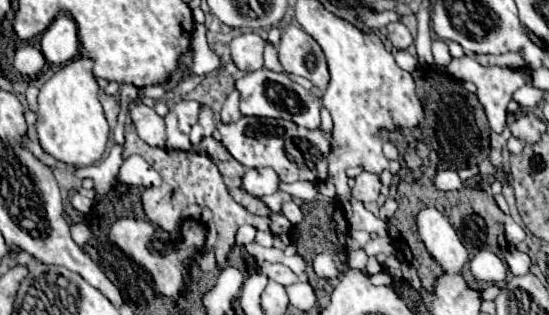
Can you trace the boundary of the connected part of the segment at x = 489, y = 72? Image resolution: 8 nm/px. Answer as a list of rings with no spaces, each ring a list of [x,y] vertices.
[[[485,67],[477,85],[477,97],[483,105],[491,131],[501,133],[505,129],[505,105],[511,101],[511,95],[527,83],[525,69],[509,67]]]

